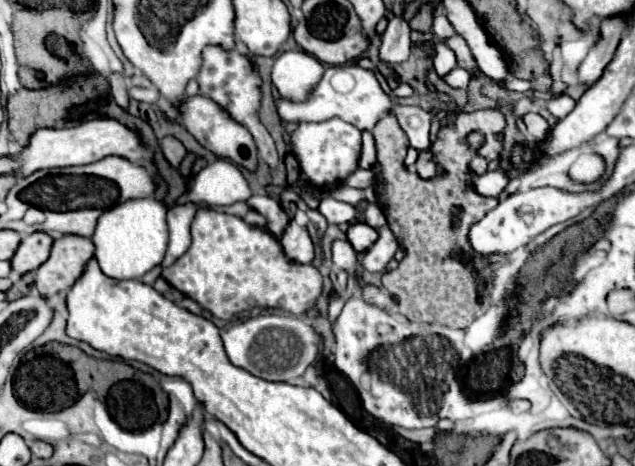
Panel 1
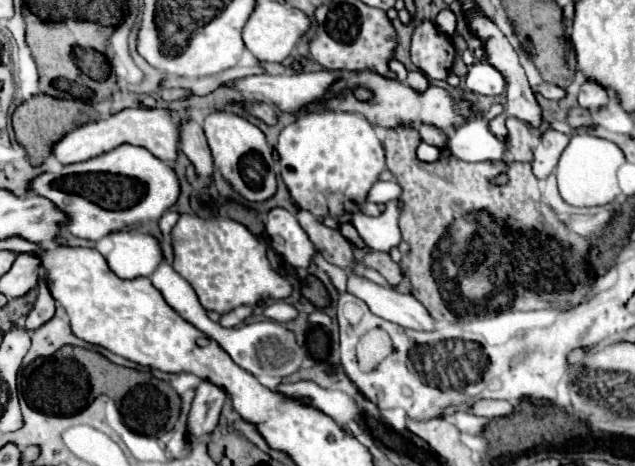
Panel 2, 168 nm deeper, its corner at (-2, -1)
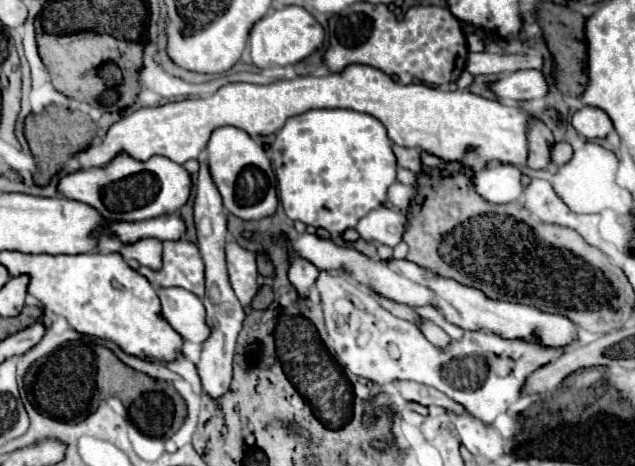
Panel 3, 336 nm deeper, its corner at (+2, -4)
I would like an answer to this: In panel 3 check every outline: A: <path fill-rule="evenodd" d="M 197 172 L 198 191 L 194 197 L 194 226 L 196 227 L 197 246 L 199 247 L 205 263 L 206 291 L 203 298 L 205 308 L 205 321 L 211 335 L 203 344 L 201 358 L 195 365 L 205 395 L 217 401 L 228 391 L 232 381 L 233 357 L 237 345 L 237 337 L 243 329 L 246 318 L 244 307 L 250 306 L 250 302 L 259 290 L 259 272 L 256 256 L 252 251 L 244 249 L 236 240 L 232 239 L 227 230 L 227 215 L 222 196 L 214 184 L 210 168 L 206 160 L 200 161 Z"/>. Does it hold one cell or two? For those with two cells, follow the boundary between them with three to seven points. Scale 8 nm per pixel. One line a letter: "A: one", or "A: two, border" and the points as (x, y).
A: two, border (231, 238), (224, 244), (224, 260), (229, 285), (243, 308)

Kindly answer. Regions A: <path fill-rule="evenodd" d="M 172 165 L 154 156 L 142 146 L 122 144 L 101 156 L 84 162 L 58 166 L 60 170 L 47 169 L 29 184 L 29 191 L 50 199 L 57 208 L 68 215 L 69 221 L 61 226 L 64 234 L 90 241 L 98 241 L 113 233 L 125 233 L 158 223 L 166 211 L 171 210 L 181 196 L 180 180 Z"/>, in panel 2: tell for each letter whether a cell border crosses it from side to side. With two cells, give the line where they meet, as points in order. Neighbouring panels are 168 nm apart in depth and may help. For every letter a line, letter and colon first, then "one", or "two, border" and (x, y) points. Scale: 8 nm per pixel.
A: one

